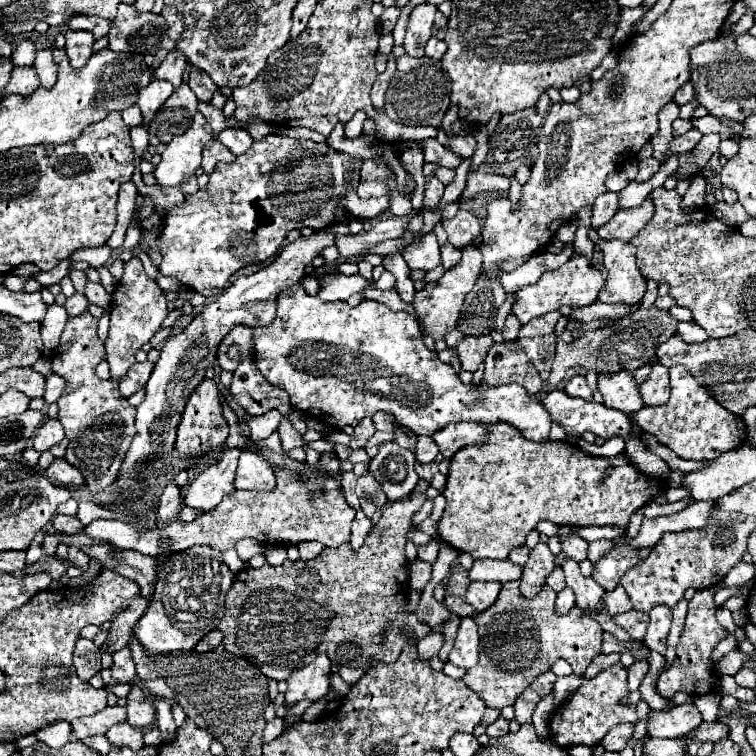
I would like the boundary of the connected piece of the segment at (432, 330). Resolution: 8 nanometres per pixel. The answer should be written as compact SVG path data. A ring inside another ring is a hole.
M467 244L465 248L461 248L461 252L463 252L463 258L457 266L453 266L453 270L447 270L443 274L443 278L439 278L437 282L425 284L425 288L421 292L415 292L415 298L413 298L413 308L419 314L423 330L429 336L433 336L435 340L443 338L447 332L451 332L457 326L457 318L459 318L463 300L471 292L473 284L477 282L477 278L481 274L481 252L479 252L479 248L475 244Z

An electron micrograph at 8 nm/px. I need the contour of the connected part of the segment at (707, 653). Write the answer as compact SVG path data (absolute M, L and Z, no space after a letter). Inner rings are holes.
M697 590L689 602L685 630L683 630L679 644L677 644L677 658L671 664L671 668L659 676L657 692L663 698L671 698L675 692L687 692L691 696L713 692L717 688L719 678L715 672L715 662L711 660L711 652L713 652L715 644L721 642L725 636L727 636L727 630L715 618L713 594L709 590Z

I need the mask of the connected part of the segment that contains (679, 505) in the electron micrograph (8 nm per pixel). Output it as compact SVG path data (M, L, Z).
M681 500L681 502L675 502L675 504L659 505L655 502L650 502L643 507L643 512L647 518L656 518L658 516L675 514L685 510L687 508L687 502Z

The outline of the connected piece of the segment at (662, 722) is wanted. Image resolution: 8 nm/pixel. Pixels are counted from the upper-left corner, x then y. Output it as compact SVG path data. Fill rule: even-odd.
M685 702L681 706L675 706L673 710L661 710L649 712L647 732L655 738L677 738L693 728L697 728L703 722L701 712L693 702Z

